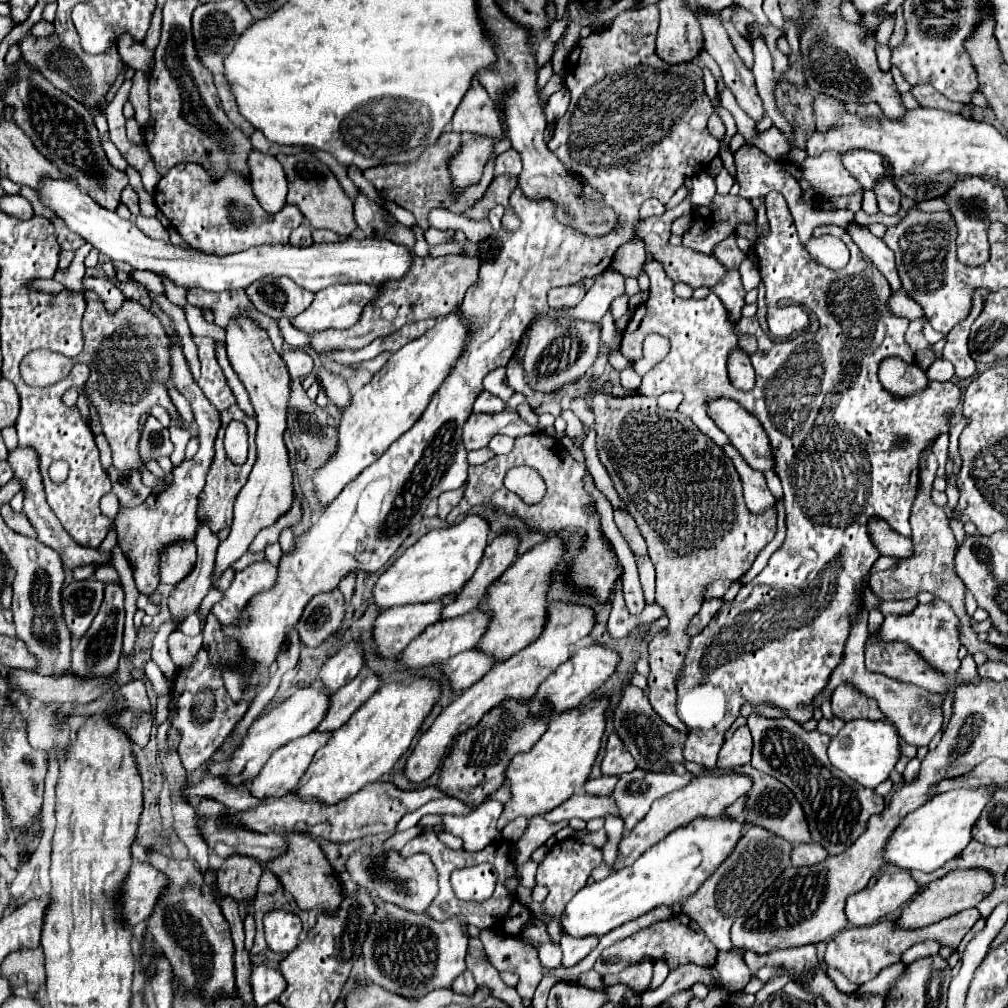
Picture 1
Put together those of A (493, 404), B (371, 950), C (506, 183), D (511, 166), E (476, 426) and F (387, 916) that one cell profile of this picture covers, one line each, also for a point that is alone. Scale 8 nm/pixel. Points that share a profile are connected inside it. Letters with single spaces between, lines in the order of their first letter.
A
B F
C
D
E

